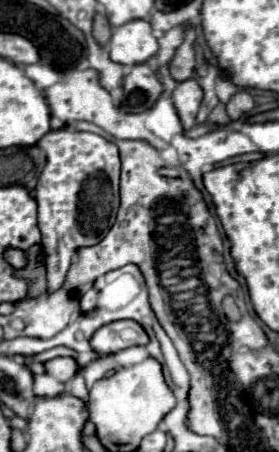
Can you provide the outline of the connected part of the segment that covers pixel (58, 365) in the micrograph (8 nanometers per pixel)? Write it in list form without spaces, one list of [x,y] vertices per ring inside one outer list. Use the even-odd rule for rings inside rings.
[[[57,357],[57,359],[45,361],[43,367],[45,367],[45,373],[49,373],[51,377],[55,377],[61,383],[69,381],[77,371],[77,363],[73,359],[69,359],[69,357]]]

